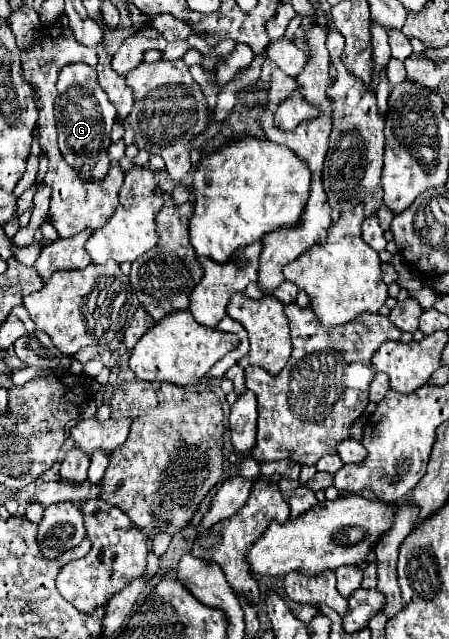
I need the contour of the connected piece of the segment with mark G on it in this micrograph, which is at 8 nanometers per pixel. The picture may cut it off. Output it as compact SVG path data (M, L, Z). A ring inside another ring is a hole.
M84 62L66 64L58 76L58 102L56 102L56 120L58 120L58 144L62 156L68 164L82 170L86 176L104 176L108 170L110 160L106 158L106 148L110 144L110 130L114 124L116 110L110 106L108 96L102 92L96 70ZM70 100L76 102L80 108L70 110Z

